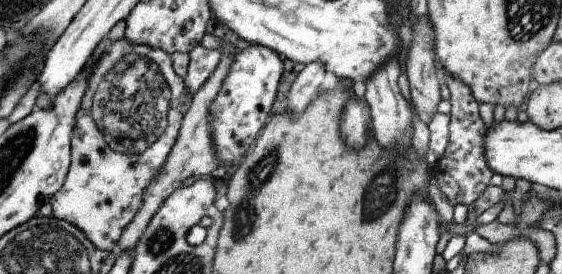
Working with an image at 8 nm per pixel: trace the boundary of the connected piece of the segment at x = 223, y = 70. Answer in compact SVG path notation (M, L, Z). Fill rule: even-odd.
M227 31L227 35L222 40L222 46L220 47L221 57L219 58L218 66L216 66L215 71L204 81L204 84L201 84L200 88L197 88L197 91L191 96L188 110L186 110L181 118L176 140L169 150L168 156L164 159L157 173L151 178L151 183L147 184L143 192L144 200L140 203L133 219L123 228L123 231L118 237L117 243L115 244L118 252L133 250L142 231L146 228L147 222L152 218L152 215L158 210L162 202L164 202L174 190L180 187L184 179L194 175L204 176L204 174L212 172L212 170L219 166L215 158L209 120L207 118L211 102L215 99L220 83L224 76L226 76L229 64L232 62L231 56L236 52L236 48L233 48L234 40L235 36Z

